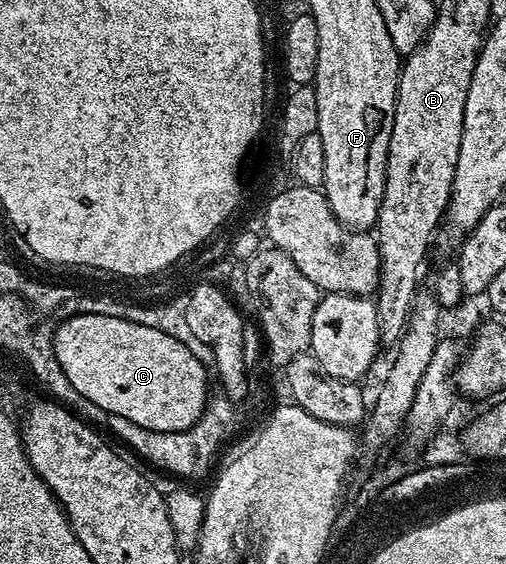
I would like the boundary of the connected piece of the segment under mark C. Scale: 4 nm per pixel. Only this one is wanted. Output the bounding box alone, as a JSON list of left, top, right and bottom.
[50,314,210,432]

